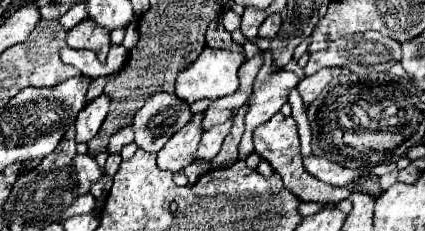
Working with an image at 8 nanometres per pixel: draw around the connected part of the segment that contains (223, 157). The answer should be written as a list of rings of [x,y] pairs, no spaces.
[[[247,106],[239,108],[239,112],[235,114],[231,132],[227,134],[227,138],[225,138],[225,142],[221,146],[221,152],[215,156],[213,168],[225,168],[227,164],[237,162],[237,148],[239,148],[239,142],[241,142],[241,136],[243,136],[243,128],[245,128],[245,114],[247,114]]]

